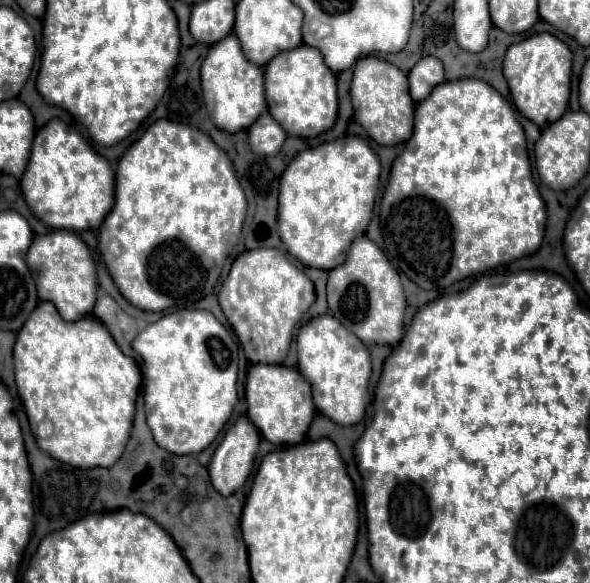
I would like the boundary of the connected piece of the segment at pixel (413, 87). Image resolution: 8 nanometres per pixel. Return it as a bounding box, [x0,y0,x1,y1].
[408,56,444,102]

